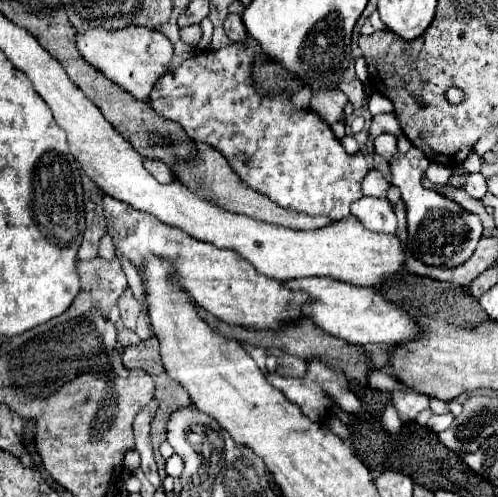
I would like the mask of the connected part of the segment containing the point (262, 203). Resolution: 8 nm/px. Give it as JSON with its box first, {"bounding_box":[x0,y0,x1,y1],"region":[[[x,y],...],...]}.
{"bounding_box":[180,144,332,230],"region":[[[196,144],[196,148],[200,150],[200,156],[204,158],[204,162],[200,162],[200,166],[196,166],[196,170],[184,170],[184,174],[180,174],[180,182],[184,182],[188,188],[194,190],[194,194],[204,196],[206,200],[212,200],[216,204],[220,204],[222,208],[236,212],[236,214],[244,214],[250,216],[254,220],[262,220],[262,222],[270,222],[276,226],[284,226],[284,228],[292,228],[292,230],[316,230],[316,228],[324,228],[328,224],[332,224],[332,218],[324,218],[324,216],[308,216],[304,212],[296,212],[292,208],[282,208],[276,202],[272,202],[268,196],[264,196],[262,192],[252,190],[250,186],[246,186],[240,178],[236,178],[234,170],[228,166],[226,158],[218,152],[212,150],[212,146],[204,146],[204,144]]]}

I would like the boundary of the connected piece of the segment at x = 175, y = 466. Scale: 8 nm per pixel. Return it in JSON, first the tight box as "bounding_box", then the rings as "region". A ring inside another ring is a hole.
{"bounding_box":[166,454,184,478],"region":[[[174,454],[174,456],[170,456],[170,458],[166,460],[166,474],[168,474],[168,476],[178,478],[178,476],[182,474],[182,470],[184,470],[184,462],[180,460],[178,454]]]}

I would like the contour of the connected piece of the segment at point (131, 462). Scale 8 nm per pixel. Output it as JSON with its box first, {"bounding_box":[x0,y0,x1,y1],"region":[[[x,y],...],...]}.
{"bounding_box":[124,448,140,474],"region":[[[136,448],[126,450],[126,454],[124,454],[124,468],[126,468],[130,474],[134,474],[134,472],[140,468],[140,454],[138,454]]]}

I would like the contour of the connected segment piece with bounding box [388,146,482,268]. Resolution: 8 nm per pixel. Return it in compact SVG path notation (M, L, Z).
M412 146L406 154L398 154L388 160L390 172L392 172L392 184L402 190L402 200L408 208L408 250L416 254L422 262L432 266L460 266L464 264L472 252L476 250L476 244L482 238L482 222L476 214L470 214L462 210L456 202L444 198L442 194L434 190L426 190L422 186L422 176L428 168L426 154Z

